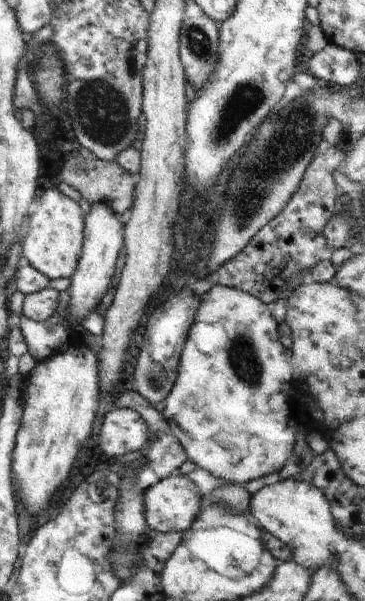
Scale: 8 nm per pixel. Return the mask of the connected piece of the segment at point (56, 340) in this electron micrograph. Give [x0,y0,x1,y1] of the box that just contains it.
[19,316,70,363]

